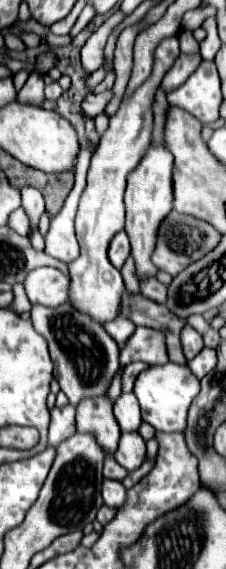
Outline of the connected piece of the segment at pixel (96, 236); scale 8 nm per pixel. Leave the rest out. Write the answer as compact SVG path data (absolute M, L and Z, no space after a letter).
M179 34L167 36L155 46L153 70L149 78L137 90L133 90L129 96L123 98L119 110L111 116L105 134L101 136L97 148L93 150L93 158L87 172L87 188L81 196L79 212L75 218L75 232L81 246L81 254L77 260L69 264L69 274L71 274L69 300L79 310L87 310L87 314L91 314L93 318L99 318L99 322L107 322L109 318L115 318L119 312L119 298L123 298L125 284L123 284L121 272L109 262L107 248L111 238L119 230L123 230L125 180L127 180L127 174L139 164L143 150L147 150L147 146L151 144L155 92L159 90L165 72L173 66L177 56L179 56Z

